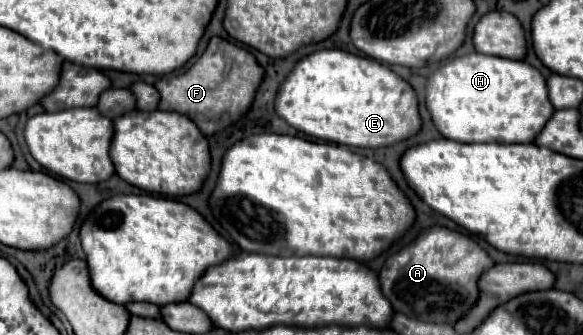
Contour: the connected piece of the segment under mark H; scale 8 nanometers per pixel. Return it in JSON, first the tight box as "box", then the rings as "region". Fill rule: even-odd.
{"box":[426,53,556,143],"region":[[[482,53],[440,63],[428,77],[426,105],[438,131],[460,143],[532,143],[556,111],[536,67]]]}

